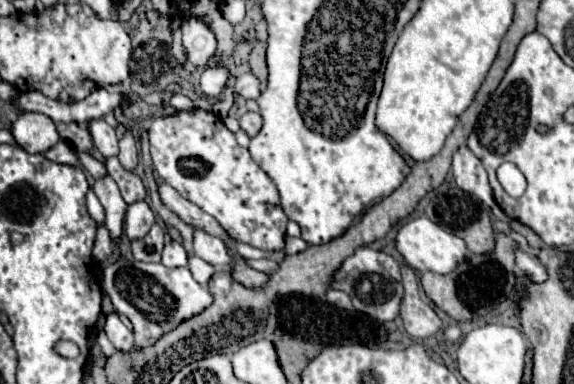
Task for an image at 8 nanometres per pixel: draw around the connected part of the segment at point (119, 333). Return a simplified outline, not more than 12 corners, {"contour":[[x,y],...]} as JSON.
{"contour":[[116,312],[106,316],[104,332],[120,352],[134,346],[132,330]]}

